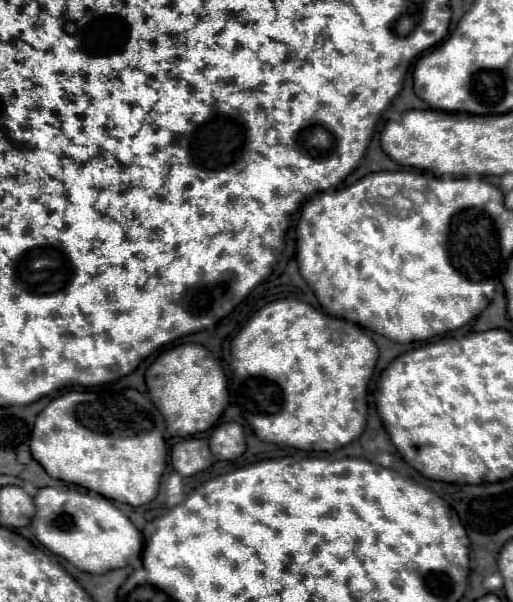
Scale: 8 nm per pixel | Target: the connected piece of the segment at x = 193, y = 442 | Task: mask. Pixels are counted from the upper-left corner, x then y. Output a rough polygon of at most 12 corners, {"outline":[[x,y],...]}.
{"outline":[[183,439],[171,465],[183,477],[205,471],[213,457],[205,439]]}

